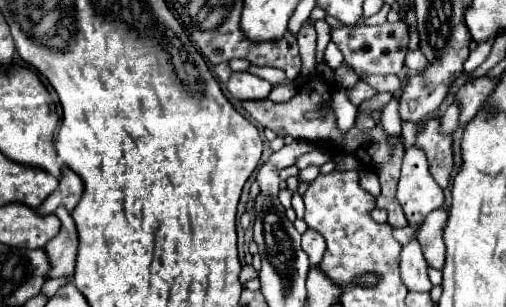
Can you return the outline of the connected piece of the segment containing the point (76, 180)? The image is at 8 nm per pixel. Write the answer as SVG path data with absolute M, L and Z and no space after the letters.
M63 168L63 178L59 182L59 188L41 204L37 212L41 216L53 214L59 206L65 206L71 212L81 196L83 196L83 180L77 174L73 174L73 170Z

